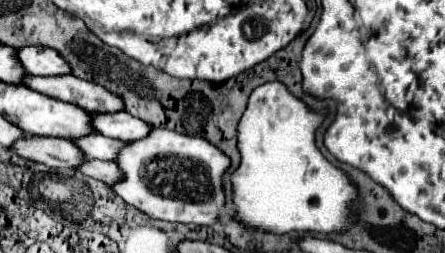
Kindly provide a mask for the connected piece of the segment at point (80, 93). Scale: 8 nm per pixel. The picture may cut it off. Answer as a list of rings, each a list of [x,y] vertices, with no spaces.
[[[24,74],[22,78],[24,86],[46,94],[50,98],[62,100],[62,102],[70,102],[76,104],[88,112],[118,112],[124,110],[124,102],[122,98],[118,98],[116,94],[106,92],[106,88],[94,84],[94,82],[86,82],[86,80],[78,80],[72,74],[62,74],[62,76],[32,76],[32,74]]]

